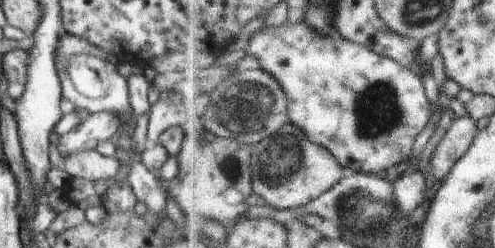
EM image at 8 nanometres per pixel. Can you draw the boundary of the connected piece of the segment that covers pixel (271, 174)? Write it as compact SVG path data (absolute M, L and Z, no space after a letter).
M290 122L275 136L255 146L253 179L255 193L276 208L306 207L334 189L345 177L344 166L328 146L312 141L300 125Z

